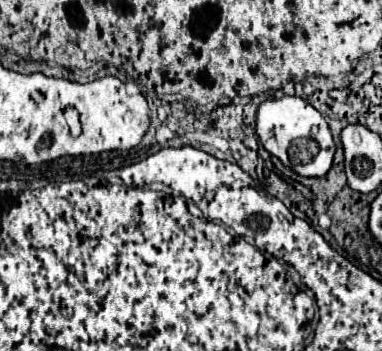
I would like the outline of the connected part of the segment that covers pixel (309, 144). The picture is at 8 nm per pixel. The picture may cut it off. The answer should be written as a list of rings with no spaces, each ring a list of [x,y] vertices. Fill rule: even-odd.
[[[284,96],[280,100],[262,102],[256,112],[256,134],[260,138],[260,144],[270,154],[280,158],[284,166],[292,168],[300,176],[322,178],[332,166],[336,146],[328,130],[328,124],[314,106],[310,106],[306,100],[298,96]],[[290,144],[292,144],[292,160],[288,158]]]

